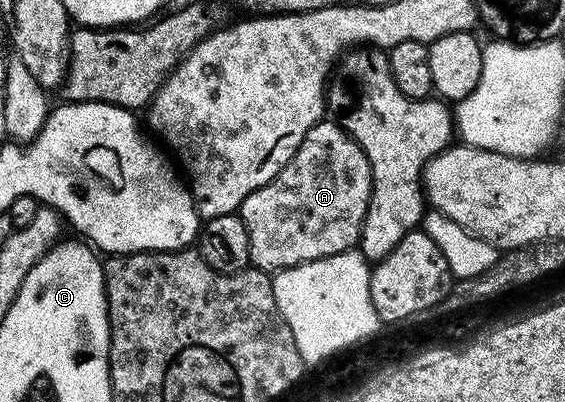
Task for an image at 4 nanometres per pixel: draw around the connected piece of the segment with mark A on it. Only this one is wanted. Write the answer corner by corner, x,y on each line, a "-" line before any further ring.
321,120
318,124
314,124
314,128
310,128
310,132
306,132
306,136
302,140
298,152
294,152
294,156
286,164
286,168
282,168
282,172
278,172
278,176
274,176
274,180
270,180
265,186
258,188
254,192
250,192
250,196
246,196
246,200
240,205
238,213
242,221
246,224
246,232
250,236
251,265
258,270
275,272
285,270
286,268
301,266
302,264
313,262
319,258
334,256
335,254
341,254
342,252
353,249
360,241
360,229
362,228
364,217
368,211
368,201
371,195
372,169
370,168
368,157
363,148
344,131
344,127
339,121

